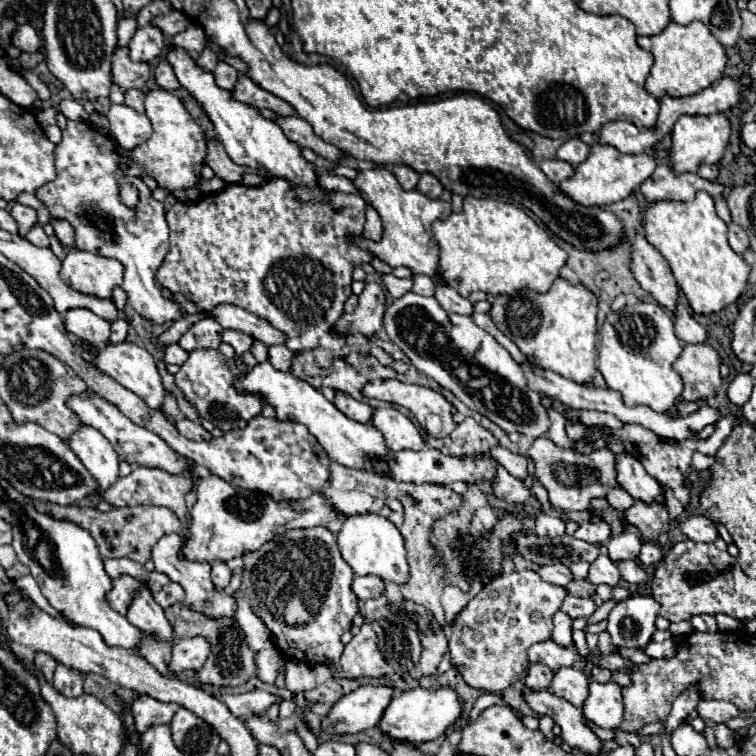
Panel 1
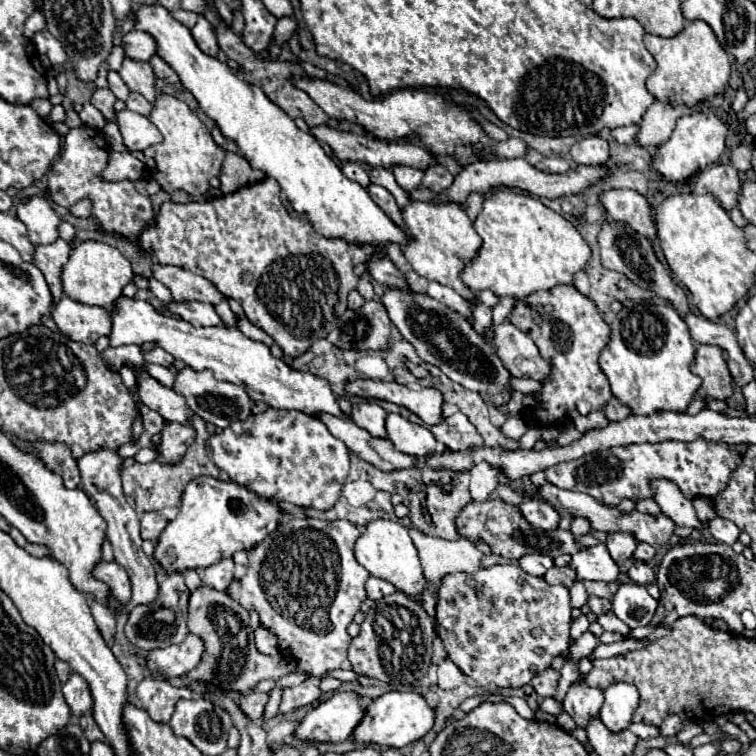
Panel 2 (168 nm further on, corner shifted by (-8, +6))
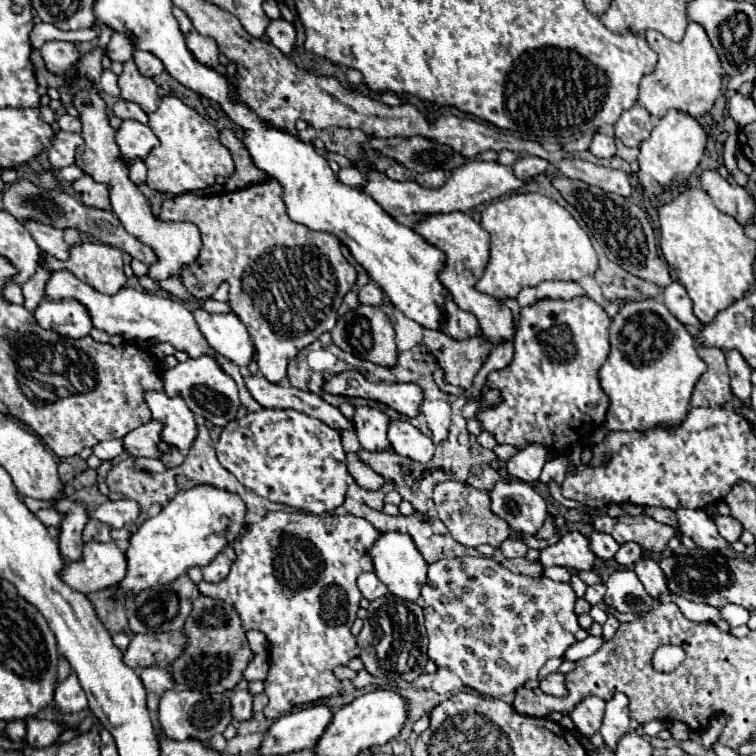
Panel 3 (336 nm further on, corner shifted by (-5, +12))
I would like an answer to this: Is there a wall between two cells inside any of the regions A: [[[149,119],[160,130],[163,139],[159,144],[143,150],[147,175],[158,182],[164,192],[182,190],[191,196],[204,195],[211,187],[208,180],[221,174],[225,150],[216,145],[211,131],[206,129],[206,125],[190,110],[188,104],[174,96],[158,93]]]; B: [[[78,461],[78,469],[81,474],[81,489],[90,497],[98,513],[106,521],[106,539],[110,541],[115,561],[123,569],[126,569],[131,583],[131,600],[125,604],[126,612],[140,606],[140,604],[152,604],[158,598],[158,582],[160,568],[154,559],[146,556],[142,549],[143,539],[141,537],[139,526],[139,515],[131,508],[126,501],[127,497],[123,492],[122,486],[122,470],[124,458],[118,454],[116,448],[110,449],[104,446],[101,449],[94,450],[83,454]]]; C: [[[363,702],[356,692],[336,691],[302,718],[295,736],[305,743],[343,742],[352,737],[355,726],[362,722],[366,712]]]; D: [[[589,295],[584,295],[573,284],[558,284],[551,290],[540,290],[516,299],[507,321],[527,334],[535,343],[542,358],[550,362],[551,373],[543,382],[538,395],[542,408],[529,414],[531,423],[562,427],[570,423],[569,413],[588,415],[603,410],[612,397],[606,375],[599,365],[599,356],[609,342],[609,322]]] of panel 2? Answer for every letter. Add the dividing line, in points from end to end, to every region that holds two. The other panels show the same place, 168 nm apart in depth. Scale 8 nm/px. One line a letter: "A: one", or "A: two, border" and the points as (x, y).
A: one
B: one
C: one
D: one

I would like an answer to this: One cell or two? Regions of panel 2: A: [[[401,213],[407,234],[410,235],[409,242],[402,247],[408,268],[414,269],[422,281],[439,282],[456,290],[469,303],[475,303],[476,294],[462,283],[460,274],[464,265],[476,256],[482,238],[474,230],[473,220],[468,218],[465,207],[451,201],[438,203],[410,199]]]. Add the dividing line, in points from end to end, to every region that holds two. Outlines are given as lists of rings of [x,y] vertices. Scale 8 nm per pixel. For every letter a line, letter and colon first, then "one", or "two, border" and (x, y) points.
A: one

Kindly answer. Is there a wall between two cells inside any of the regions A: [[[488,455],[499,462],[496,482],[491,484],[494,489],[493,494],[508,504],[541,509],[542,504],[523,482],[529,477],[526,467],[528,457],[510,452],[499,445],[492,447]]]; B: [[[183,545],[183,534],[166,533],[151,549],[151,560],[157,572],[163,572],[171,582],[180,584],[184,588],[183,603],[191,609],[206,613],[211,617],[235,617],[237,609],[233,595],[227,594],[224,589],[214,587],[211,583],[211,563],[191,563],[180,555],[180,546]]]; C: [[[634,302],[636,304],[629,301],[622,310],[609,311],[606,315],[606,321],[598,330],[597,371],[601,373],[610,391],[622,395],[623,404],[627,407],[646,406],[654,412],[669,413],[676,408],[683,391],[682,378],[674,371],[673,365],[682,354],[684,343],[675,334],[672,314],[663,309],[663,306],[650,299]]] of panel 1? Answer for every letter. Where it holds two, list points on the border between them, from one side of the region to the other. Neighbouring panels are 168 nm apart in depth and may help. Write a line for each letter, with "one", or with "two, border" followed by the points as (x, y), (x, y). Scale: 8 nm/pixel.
A: two, border (499, 466), (501, 465), (511, 475), (523, 480)
B: one
C: one

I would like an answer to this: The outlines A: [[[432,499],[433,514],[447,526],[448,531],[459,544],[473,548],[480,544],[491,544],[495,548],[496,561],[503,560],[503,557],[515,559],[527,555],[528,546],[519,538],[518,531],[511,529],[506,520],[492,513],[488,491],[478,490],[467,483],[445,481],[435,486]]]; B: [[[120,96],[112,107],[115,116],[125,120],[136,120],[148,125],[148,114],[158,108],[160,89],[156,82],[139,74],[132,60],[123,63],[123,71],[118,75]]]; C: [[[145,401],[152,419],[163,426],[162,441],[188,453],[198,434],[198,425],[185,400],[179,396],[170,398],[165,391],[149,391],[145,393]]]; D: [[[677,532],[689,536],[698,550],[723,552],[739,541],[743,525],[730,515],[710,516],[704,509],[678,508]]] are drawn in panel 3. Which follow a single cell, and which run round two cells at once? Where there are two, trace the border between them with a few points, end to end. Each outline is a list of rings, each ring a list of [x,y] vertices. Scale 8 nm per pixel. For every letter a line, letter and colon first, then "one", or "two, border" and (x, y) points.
A: two, border (518, 538), (506, 538), (498, 546), (504, 556)
B: two, border (118, 99), (133, 101), (147, 114)
C: one
D: two, border (713, 517), (712, 519), (718, 531), (731, 544)

